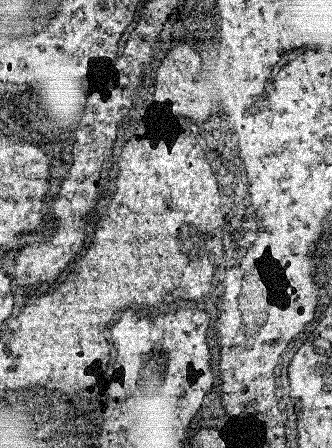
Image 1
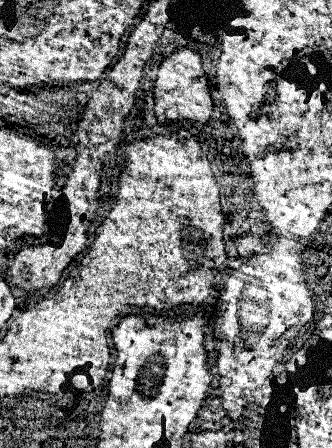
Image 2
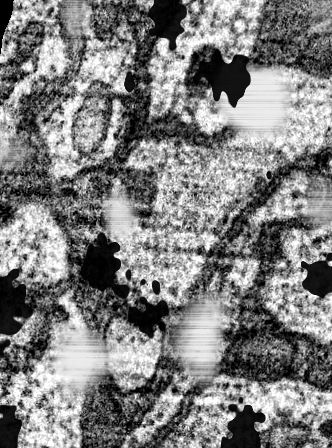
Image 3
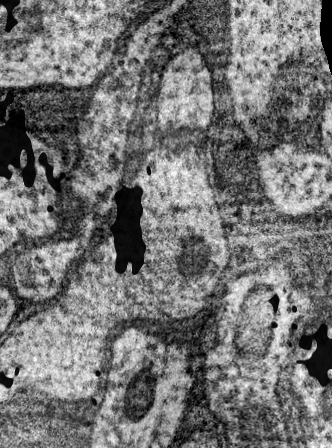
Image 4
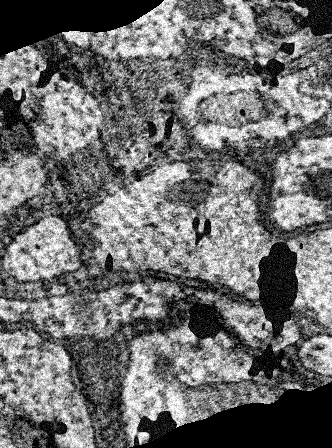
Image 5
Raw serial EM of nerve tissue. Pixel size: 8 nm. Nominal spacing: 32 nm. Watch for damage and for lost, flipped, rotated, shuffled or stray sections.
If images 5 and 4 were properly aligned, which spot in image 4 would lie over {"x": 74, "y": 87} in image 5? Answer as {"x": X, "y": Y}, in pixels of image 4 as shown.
{"x": 327, "y": 190}

